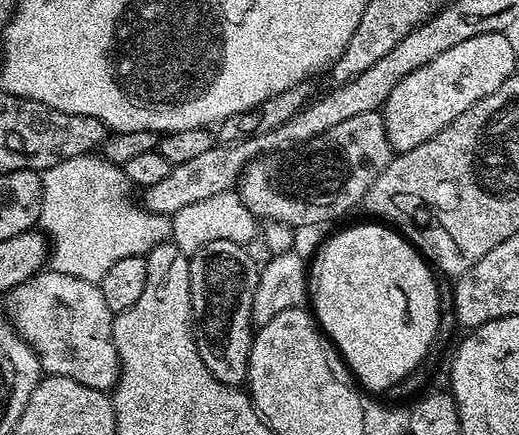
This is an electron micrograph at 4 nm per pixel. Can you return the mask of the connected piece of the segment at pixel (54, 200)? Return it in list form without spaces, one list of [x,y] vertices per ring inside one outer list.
[[[90,153],[88,155],[80,155],[79,157],[71,157],[71,161],[63,161],[59,165],[55,165],[51,169],[40,172],[41,176],[41,212],[37,218],[40,230],[49,241],[49,258],[48,266],[52,270],[59,273],[65,273],[67,277],[79,277],[79,281],[87,281],[88,283],[100,284],[101,278],[107,273],[107,269],[111,269],[118,263],[123,261],[123,257],[135,257],[136,255],[148,255],[151,249],[155,249],[158,245],[166,242],[170,238],[170,220],[163,215],[156,215],[154,211],[148,211],[144,205],[135,204],[129,200],[129,191],[131,192],[131,184],[129,178],[125,175],[124,170],[115,167],[111,161],[102,159],[100,154]]]

